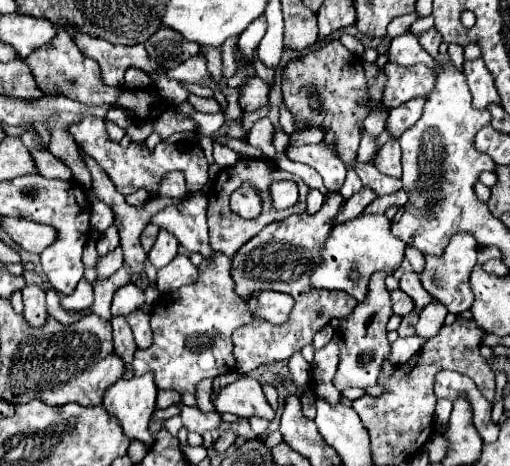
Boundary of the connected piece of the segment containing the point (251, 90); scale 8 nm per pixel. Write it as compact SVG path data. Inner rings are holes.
M258 76L248 78L240 88L238 88L238 104L242 108L242 112L256 112L260 108L266 106L266 98L268 98L268 84L262 82Z

